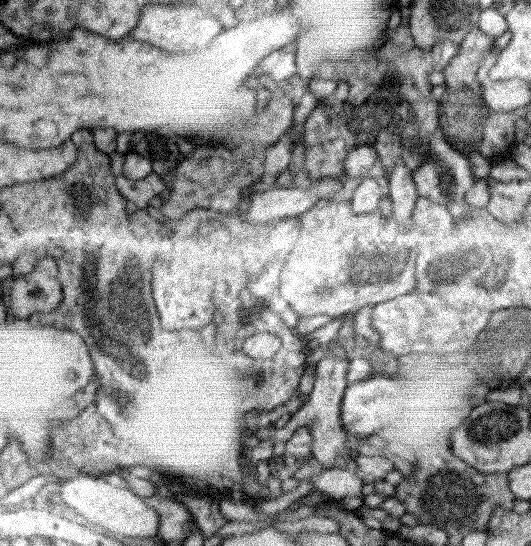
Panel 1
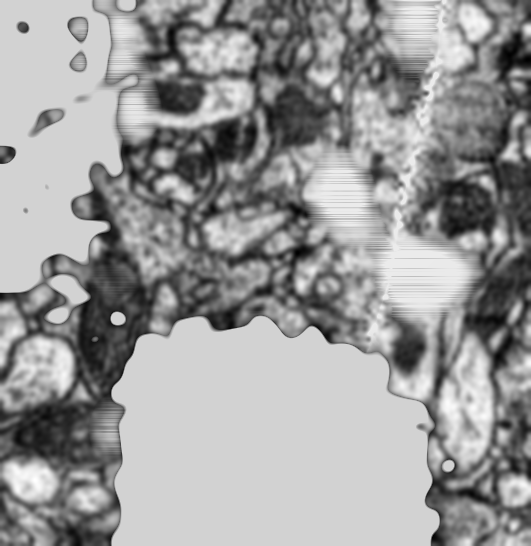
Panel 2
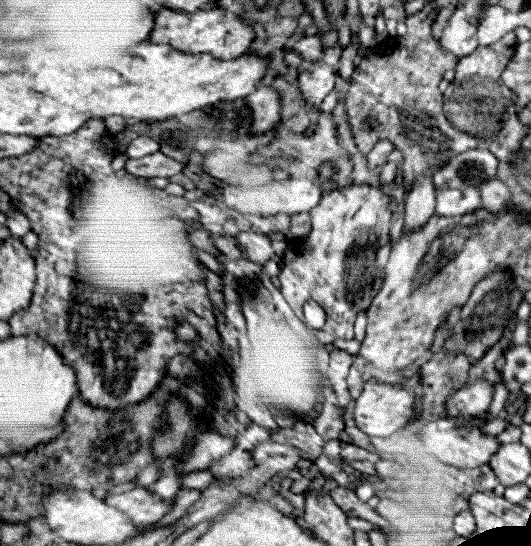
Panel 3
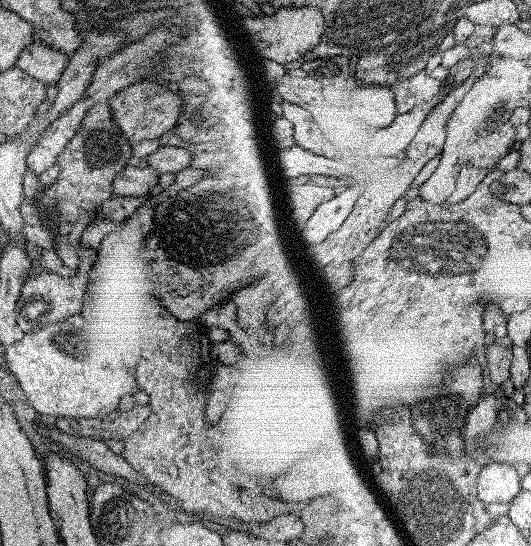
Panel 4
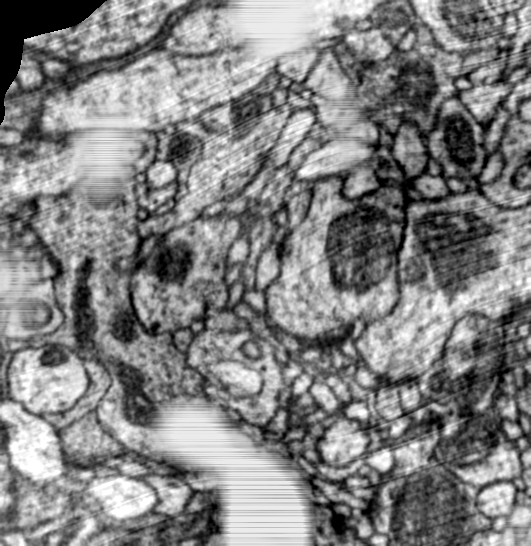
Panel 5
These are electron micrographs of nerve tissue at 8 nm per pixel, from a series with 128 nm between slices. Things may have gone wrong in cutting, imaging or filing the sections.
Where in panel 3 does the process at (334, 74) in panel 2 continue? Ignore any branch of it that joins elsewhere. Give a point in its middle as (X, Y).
(317, 83)

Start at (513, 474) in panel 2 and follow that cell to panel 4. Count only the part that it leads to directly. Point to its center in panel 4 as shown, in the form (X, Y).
(496, 484)

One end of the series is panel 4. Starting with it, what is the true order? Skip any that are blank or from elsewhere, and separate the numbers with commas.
4, 5, 1, 3, 2

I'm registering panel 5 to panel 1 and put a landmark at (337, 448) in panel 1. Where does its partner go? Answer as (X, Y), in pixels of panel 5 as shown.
(329, 464)

